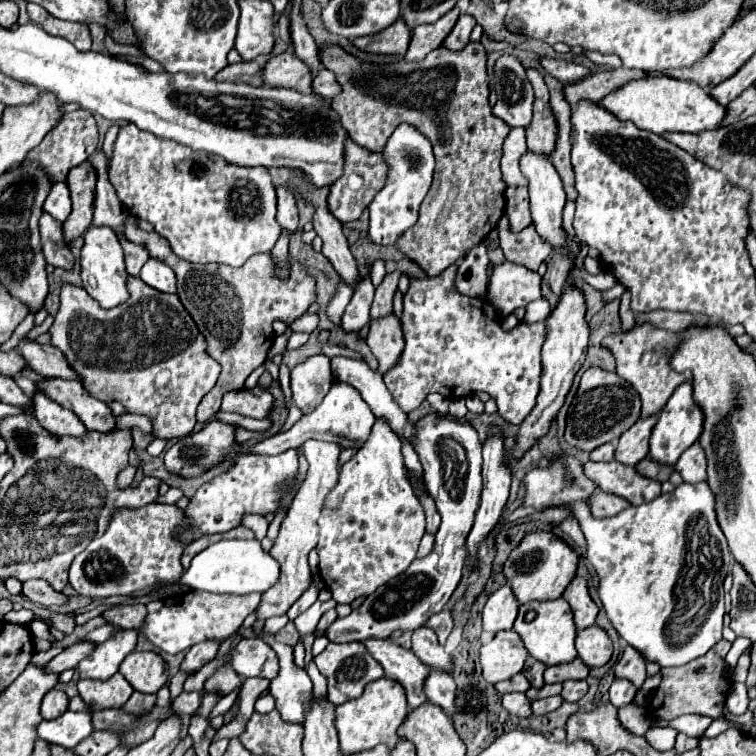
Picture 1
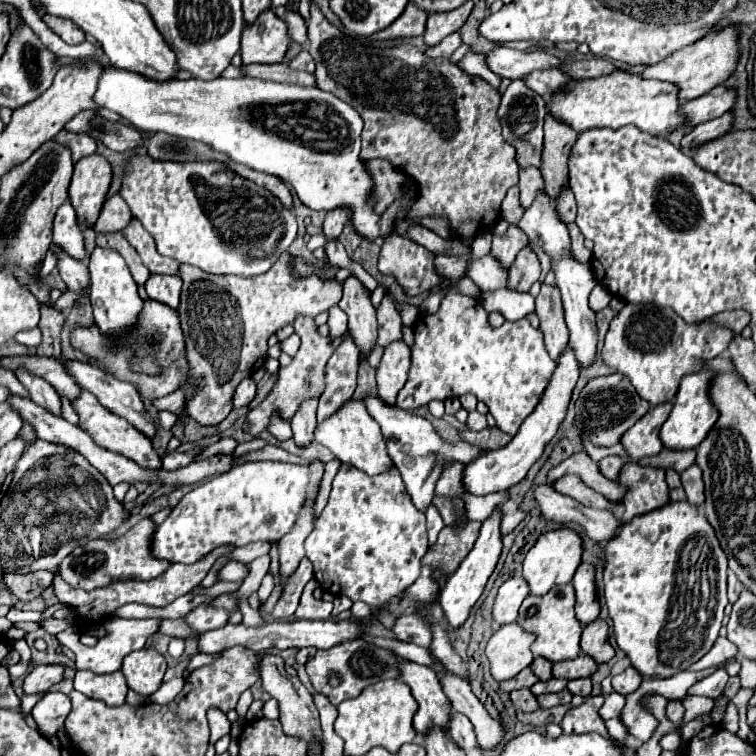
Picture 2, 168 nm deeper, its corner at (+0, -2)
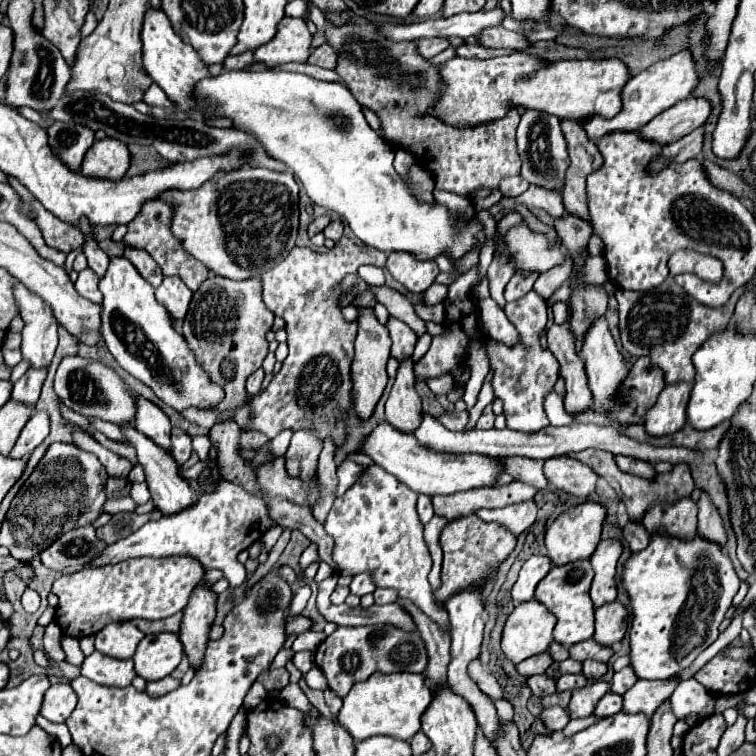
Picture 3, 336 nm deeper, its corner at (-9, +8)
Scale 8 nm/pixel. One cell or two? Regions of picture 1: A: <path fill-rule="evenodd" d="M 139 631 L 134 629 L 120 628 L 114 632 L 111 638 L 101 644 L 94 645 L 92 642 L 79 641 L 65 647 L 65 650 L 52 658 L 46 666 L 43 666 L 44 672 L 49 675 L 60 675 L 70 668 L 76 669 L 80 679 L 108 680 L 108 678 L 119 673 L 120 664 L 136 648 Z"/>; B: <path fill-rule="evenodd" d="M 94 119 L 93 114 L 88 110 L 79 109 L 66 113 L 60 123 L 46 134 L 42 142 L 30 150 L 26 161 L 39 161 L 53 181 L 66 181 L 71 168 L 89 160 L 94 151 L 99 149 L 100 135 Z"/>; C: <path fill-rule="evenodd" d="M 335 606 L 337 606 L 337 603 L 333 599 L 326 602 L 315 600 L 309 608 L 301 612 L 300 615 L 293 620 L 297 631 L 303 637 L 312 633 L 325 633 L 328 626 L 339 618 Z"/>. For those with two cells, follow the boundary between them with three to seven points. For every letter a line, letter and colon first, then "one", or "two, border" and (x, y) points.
A: two, border (95, 645), (90, 650), (90, 653), (77, 664), (76, 669)
B: one
C: two, border (335, 607), (329, 608), (319, 618), (315, 633)

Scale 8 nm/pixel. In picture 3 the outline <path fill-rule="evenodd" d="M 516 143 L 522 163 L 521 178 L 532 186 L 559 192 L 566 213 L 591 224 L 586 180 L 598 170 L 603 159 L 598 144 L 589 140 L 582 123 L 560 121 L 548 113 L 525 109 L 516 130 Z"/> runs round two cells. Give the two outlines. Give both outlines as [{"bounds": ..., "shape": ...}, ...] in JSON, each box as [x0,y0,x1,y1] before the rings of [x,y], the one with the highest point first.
[{"bounds":[516,109,570,195],"shape":[[[525,109],[516,130],[516,143],[521,159],[521,178],[532,186],[557,191],[562,195],[570,158],[559,118],[538,110]]]},{"bounds":[560,121,602,223],"shape":[[[560,121],[567,144],[570,165],[562,189],[565,211],[580,220],[592,223],[588,209],[586,180],[602,165],[598,144],[589,140],[580,121]]]}]

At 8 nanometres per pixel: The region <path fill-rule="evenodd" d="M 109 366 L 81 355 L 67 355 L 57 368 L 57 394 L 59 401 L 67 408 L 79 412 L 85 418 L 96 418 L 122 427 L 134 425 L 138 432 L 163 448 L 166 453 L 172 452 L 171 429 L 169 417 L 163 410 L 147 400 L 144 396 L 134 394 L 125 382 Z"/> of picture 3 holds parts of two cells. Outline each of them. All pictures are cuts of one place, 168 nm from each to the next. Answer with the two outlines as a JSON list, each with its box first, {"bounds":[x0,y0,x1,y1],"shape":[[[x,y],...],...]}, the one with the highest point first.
[{"bounds":[57,355,136,427],"shape":[[[67,355],[57,368],[57,394],[67,408],[85,418],[96,418],[122,427],[136,425],[136,399],[125,382],[109,366],[81,355]]]},{"bounds":[135,394,172,453],"shape":[[[135,394],[136,399],[136,429],[163,448],[166,453],[172,452],[171,429],[169,417],[163,410],[147,400],[144,396]]]}]

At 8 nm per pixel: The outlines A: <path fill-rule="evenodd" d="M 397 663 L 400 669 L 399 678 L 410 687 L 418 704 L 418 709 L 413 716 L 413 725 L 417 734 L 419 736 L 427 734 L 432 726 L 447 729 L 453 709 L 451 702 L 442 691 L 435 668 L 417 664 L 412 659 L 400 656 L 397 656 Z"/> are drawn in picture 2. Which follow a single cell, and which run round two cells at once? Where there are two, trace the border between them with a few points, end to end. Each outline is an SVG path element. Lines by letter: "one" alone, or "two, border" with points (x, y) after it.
A: one

